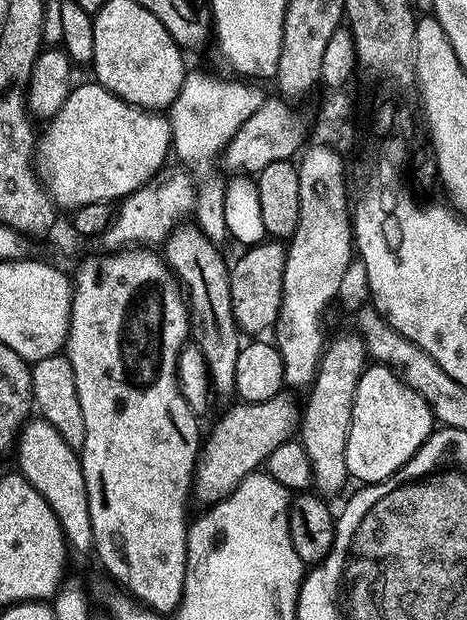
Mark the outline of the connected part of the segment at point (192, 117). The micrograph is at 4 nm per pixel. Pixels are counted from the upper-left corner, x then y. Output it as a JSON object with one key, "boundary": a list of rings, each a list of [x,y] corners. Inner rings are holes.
{"boundary":[[[190,70],[175,97],[173,106],[168,108],[167,118],[173,128],[171,151],[182,159],[184,166],[209,167],[222,158],[225,147],[239,133],[243,121],[263,105],[267,97],[264,86],[240,78],[220,79],[205,71]],[[241,82],[241,83],[240,83]],[[257,86],[257,87],[256,87]],[[193,95],[197,95],[197,111],[193,111]]]}

